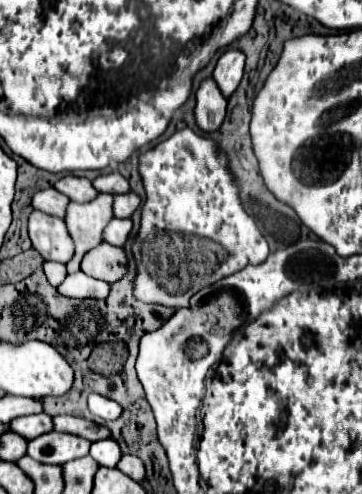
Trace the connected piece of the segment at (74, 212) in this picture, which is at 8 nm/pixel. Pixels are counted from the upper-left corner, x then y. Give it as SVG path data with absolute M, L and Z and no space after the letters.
M98 194L90 202L70 202L66 208L64 222L74 240L74 256L66 264L68 272L80 270L82 256L102 242L102 228L112 218L112 194Z

